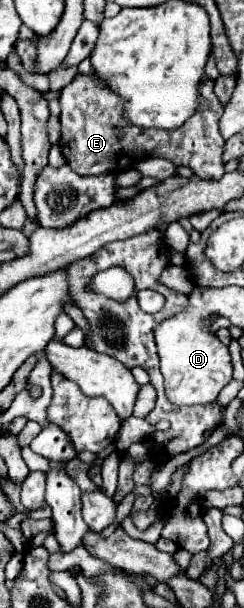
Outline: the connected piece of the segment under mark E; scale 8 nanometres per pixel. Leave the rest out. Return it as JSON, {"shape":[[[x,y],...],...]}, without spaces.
{"shape":[[[76,75],[76,79],[62,89],[60,97],[60,121],[62,121],[62,137],[60,149],[66,157],[66,163],[78,175],[102,175],[110,171],[122,171],[132,167],[134,161],[144,157],[162,157],[172,161],[176,167],[190,167],[198,177],[218,181],[224,175],[222,163],[222,149],[224,139],[218,129],[220,113],[224,113],[222,103],[214,95],[214,83],[210,79],[202,81],[200,87],[200,107],[196,113],[174,131],[162,129],[138,129],[130,125],[124,117],[122,99],[98,77],[92,79],[90,75]]]}

